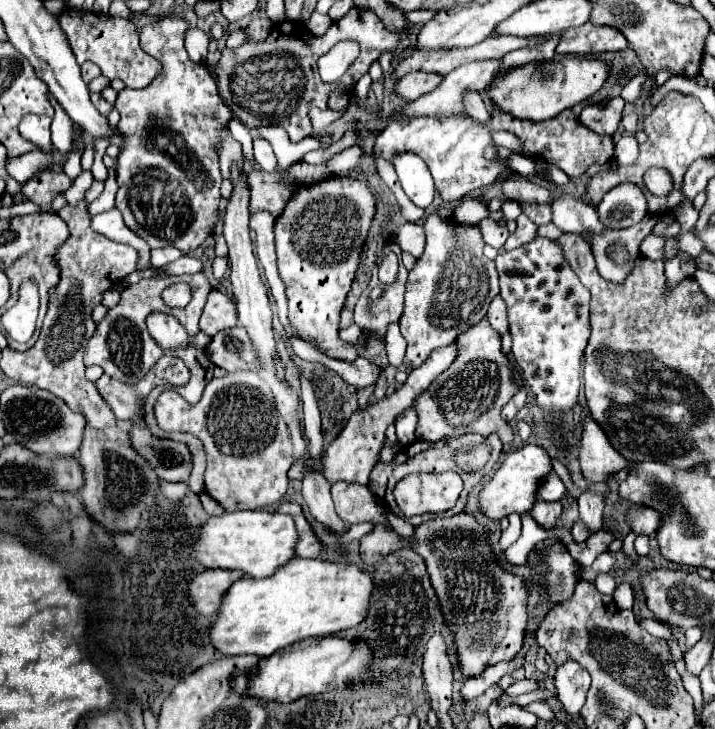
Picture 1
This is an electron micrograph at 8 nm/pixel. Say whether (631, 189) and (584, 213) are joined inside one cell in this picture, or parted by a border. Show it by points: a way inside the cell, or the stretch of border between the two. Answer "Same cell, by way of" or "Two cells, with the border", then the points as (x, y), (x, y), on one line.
Two cells, with the border (596, 206), (600, 220), (607, 227), (613, 229), (629, 228), (635, 226), (636, 224), (639, 224), (649, 213)

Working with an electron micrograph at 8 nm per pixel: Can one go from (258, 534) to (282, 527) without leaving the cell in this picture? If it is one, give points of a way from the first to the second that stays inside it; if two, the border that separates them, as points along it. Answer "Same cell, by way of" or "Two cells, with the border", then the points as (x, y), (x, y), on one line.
Same cell, by way of (270, 528)

